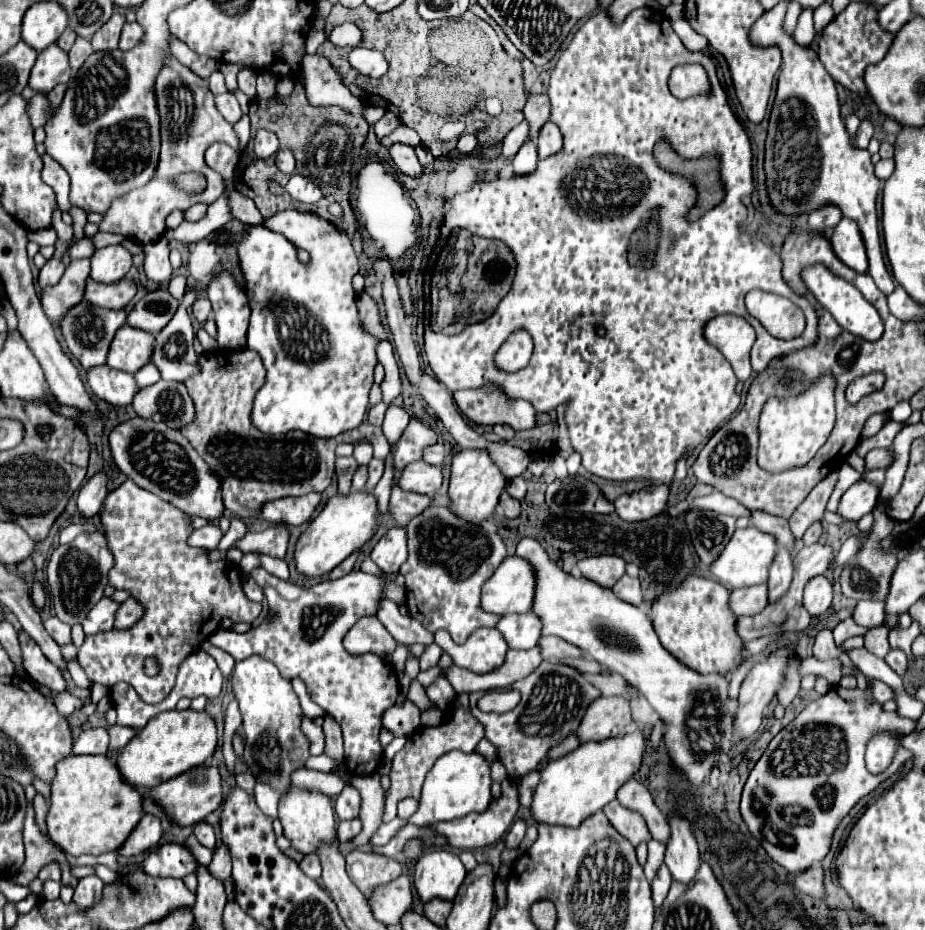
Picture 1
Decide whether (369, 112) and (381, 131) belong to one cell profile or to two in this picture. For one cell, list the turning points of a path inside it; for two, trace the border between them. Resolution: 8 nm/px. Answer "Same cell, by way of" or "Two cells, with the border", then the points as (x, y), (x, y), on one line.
Two cells, with the border (374, 125), (378, 121), (380, 121), (380, 119), (382, 119), (382, 117), (384, 117), (384, 115), (388, 111)

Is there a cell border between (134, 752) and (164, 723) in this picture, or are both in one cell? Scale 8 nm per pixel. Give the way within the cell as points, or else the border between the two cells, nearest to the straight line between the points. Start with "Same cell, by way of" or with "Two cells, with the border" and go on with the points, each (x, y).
Same cell, by way of (154, 738)

